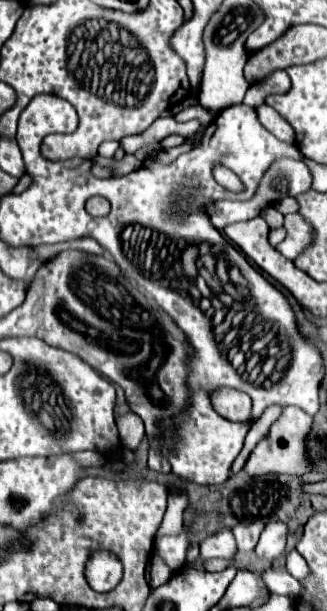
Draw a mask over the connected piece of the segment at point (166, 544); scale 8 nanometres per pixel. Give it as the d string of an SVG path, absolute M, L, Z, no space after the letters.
M184 527L184 533L180 537L162 537L162 539L158 539L156 541L156 551L170 565L170 569L176 571L184 565L188 543L190 543L190 537L188 537L188 529Z

